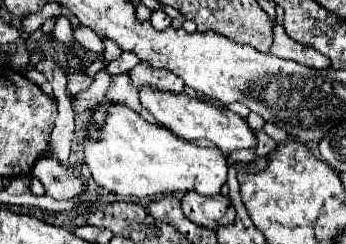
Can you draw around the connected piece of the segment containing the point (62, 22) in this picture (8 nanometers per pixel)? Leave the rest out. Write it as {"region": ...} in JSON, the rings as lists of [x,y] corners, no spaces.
{"region":[[[65,16],[57,18],[57,24],[55,24],[55,32],[53,32],[53,34],[57,36],[57,42],[59,42],[59,44],[73,48],[73,44],[75,44],[75,38],[73,38],[71,24],[69,24],[69,20],[67,20]]]}

